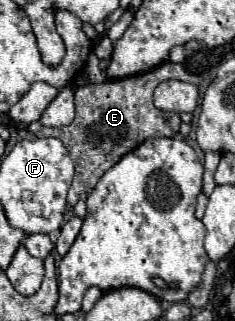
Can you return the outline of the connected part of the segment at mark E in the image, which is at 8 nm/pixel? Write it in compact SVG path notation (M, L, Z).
M163 63L157 69L125 79L109 79L103 83L91 83L87 87L79 87L75 91L75 119L59 127L57 131L47 129L41 121L29 125L29 131L35 137L57 137L69 151L75 163L75 177L69 189L67 207L73 209L79 199L87 199L87 195L95 189L101 175L119 163L127 153L137 149L145 139L151 137L175 137L181 125L177 113L161 111L153 105L153 89L169 79L181 80L195 85L201 83L201 75L189 73L181 63Z

